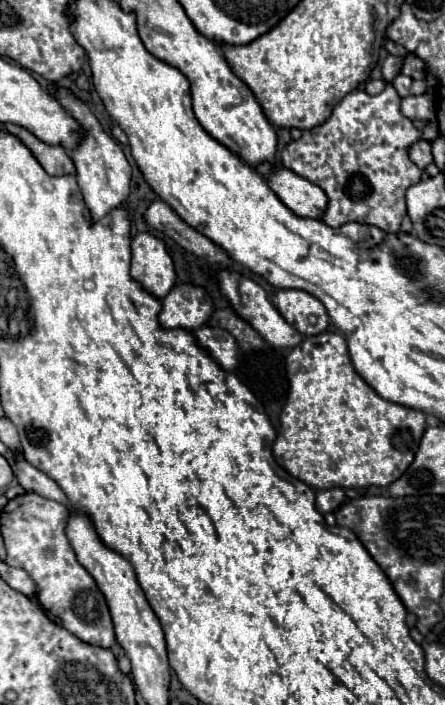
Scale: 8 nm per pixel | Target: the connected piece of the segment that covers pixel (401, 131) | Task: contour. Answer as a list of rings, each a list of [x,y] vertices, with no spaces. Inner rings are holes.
[[[386,85],[386,89],[380,95],[368,95],[366,91],[358,89],[348,93],[334,107],[328,121],[314,129],[302,131],[300,139],[288,143],[280,153],[280,161],[286,169],[324,189],[324,193],[330,199],[322,217],[326,225],[340,227],[342,223],[356,221],[380,227],[384,233],[398,233],[400,223],[406,217],[406,189],[410,185],[416,185],[422,177],[422,169],[418,169],[408,157],[408,147],[416,139],[420,139],[420,131],[412,127],[412,121],[400,113],[400,95],[392,85]]]

